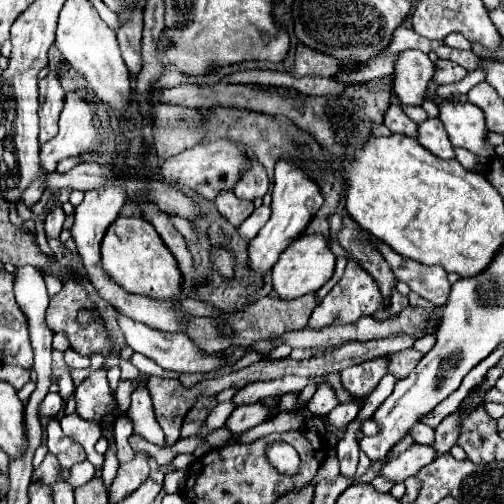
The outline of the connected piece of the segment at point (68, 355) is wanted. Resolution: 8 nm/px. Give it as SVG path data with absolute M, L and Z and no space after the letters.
M71 348L65 351L64 360L72 369L81 369L90 366L90 360L87 356L82 356Z

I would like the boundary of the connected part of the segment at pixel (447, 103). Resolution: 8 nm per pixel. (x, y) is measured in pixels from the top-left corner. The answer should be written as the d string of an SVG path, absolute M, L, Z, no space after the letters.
M444 100L438 104L438 118L442 120L452 146L466 148L474 152L484 164L494 160L494 148L490 148L484 138L488 134L482 110L470 102Z

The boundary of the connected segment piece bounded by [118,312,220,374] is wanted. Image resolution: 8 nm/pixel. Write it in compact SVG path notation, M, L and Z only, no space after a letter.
M118 312L118 324L120 324L120 330L124 332L124 338L128 342L128 346L134 350L134 352L140 352L144 356L148 356L150 360L154 360L158 366L162 366L164 370L172 370L172 372L210 372L214 368L220 366L220 360L212 354L206 354L202 352L198 346L194 346L194 342L178 332L178 334L172 334L172 332L158 332L156 328L148 328L146 324L140 324L124 314Z

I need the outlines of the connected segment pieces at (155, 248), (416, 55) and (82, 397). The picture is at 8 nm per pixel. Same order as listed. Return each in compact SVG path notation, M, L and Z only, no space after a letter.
M136 216L116 218L104 234L100 252L102 252L102 268L126 292L146 294L160 300L172 298L180 292L182 274L176 266L176 260L172 252L164 246L164 242L160 244L160 236L148 220Z
M404 50L394 60L392 88L402 104L418 106L426 96L426 86L432 80L434 64L420 50Z
M94 370L80 386L76 388L76 412L84 420L100 424L108 414L114 412L114 394L110 392L110 384L106 378L106 370Z

